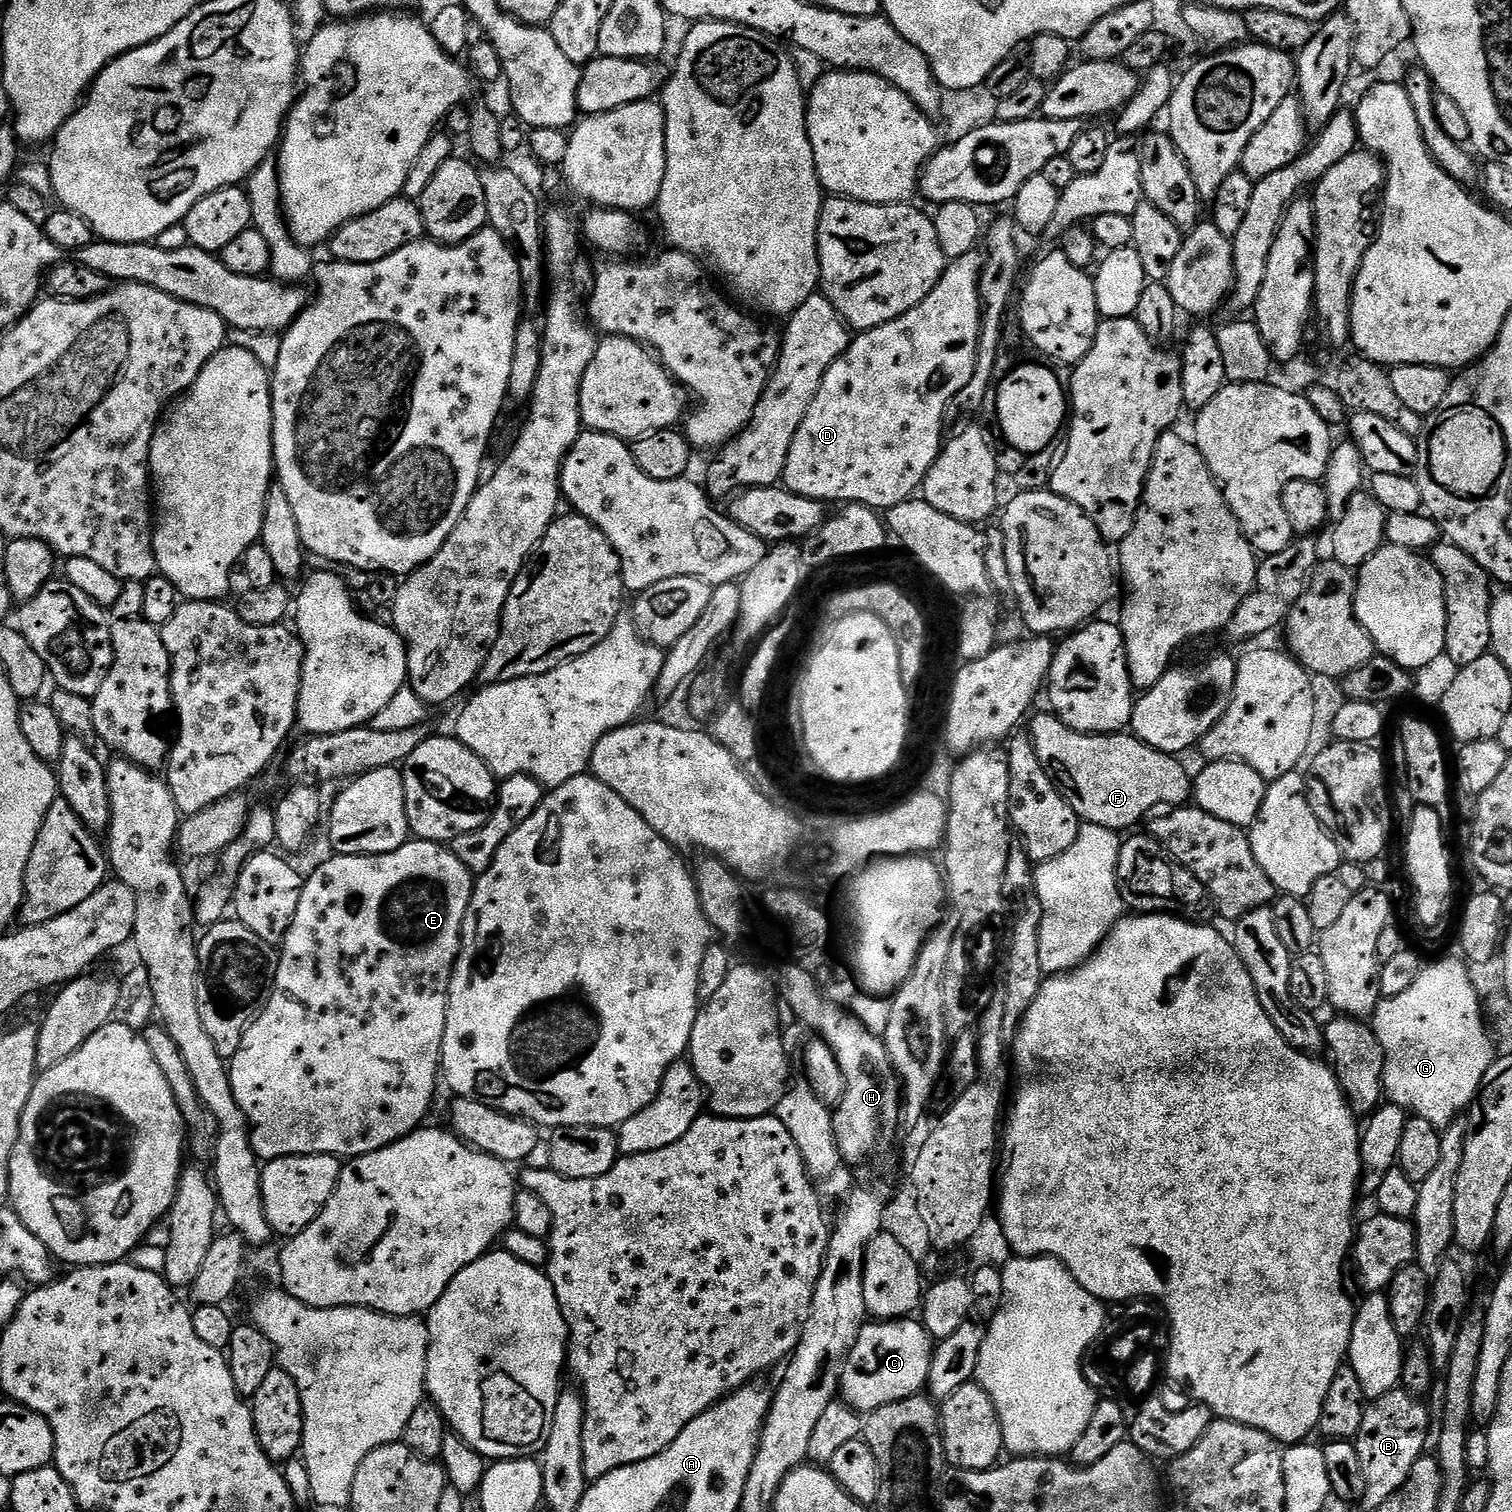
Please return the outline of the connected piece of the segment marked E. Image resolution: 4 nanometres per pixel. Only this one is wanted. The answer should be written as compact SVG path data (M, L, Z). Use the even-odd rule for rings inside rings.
M412 838L412 839L409 839L409 841L408 841L408 843L406 843L406 844L403 844L403 845L402 845L402 847L401 847L401 848L399 848L399 849L398 849L398 850L394 850L394 851L393 851L393 852L387 852L387 853L386 853L386 854L378 854L378 855L377 855L377 856L338 856L338 855L333 855L333 856L332 856L332 857L331 857L331 859L332 859L332 860L328 860L328 861L326 861L326 862L325 862L325 864L320 864L320 865L318 865L318 866L317 866L317 868L316 868L316 869L314 869L314 870L313 870L313 872L312 872L312 873L310 873L310 874L309 874L309 873L307 873L307 876L306 876L306 879L305 879L305 881L304 881L304 889L303 889L303 890L302 890L302 898L298 898L298 910L294 910L294 918L293 918L293 919L292 919L292 921L291 921L291 922L290 922L290 930L289 930L289 931L288 931L288 932L286 932L286 933L284 933L284 935L283 935L283 937L282 937L282 943L284 943L284 945L282 945L282 946L281 946L281 948L280 948L280 956L279 956L279 952L278 952L278 959L277 959L277 960L276 960L276 961L275 961L275 964L274 964L274 979L273 979L273 981L272 981L272 987L271 987L271 989L270 989L270 995L269 995L269 996L268 996L268 997L267 997L267 1000L266 1000L266 1003L265 1003L265 1006L264 1006L264 1009L262 1009L262 1011L261 1011L261 1012L260 1012L260 1015L259 1015L259 1016L257 1016L257 1017L256 1017L256 1019L255 1019L255 1020L253 1020L253 1021L252 1021L252 1024L251 1024L251 1026L249 1026L249 1028L248 1028L248 1029L246 1029L246 1031L244 1031L244 1037L243 1037L243 1038L242 1038L242 1042L241 1042L241 1043L240 1043L240 1048L239 1048L239 1050L237 1050L237 1052L236 1052L236 1055L235 1055L235 1056L233 1056L233 1057L232 1057L232 1059L231 1059L231 1061L230 1061L230 1075L231 1075L231 1077L232 1077L232 1089L233 1089L233 1090L234 1090L234 1098L235 1098L235 1099L236 1099L236 1101L237 1101L237 1102L238 1102L238 1106L239 1106L239 1107L240 1107L240 1109L241 1109L241 1110L242 1110L242 1114L243 1114L243 1115L244 1115L244 1116L247 1116L247 1118L248 1118L248 1122L249 1122L249 1125L250 1125L250 1139L251 1139L251 1141L252 1141L252 1149L254 1149L254 1150L255 1150L255 1152L256 1152L256 1155L257 1155L257 1157L259 1157L259 1159L260 1159L260 1160L261 1160L261 1161L264 1161L264 1162L267 1162L267 1161L269 1161L269 1160L277 1160L277 1158L279 1158L279 1156L334 1156L334 1157L340 1157L340 1158L351 1158L351 1157L353 1157L353 1156L365 1156L365 1155L366 1155L366 1154L370 1154L370 1153L371 1153L371 1152L373 1152L373 1151L374 1151L374 1150L382 1150L382 1149L383 1149L383 1148L384 1148L384 1147L386 1147L386 1146L387 1146L387 1145L388 1145L388 1144L393 1144L393 1143L394 1143L394 1141L395 1141L395 1140L400 1140L400 1139L402 1139L402 1138L403 1138L403 1137L404 1137L404 1136L408 1136L408 1135L410 1135L410 1134L411 1134L411 1133L412 1133L412 1132L414 1132L414 1131L416 1131L416 1129L417 1129L417 1128L419 1128L419 1127L421 1127L421 1125L423 1125L423 1124L424 1124L424 1123L425 1123L425 1120L424 1120L424 1115L426 1115L426 1114L427 1114L427 1112L428 1112L428 1107L430 1107L430 1106L431 1106L431 1104L432 1104L432 1095L434 1095L434 1094L435 1094L435 1092L436 1092L436 1080L437 1080L437 1084L438 1084L438 1077L439 1077L439 1076L440 1076L440 1075L441 1075L441 1072L442 1072L442 1069L441 1069L441 1066L440 1066L440 1047L441 1047L441 1046L442 1046L442 1038L443 1038L443 1037L444 1037L444 1031L445 1031L445 1030L446 1030L446 1010L447 1010L447 1009L448 1009L448 987L449 987L449 986L450 986L450 982L451 982L451 981L452 981L452 972L453 972L453 970L454 970L454 969L455 969L455 968L456 968L456 959L457 959L457 958L458 958L458 954L459 954L459 953L460 953L460 931L461 931L461 930L462 930L462 926L463 926L463 925L464 925L464 915L465 915L465 914L466 914L466 910L467 910L467 909L468 909L468 903L469 903L469 902L470 902L470 898L471 898L471 897L472 897L472 885L473 885L473 883L474 883L474 876L473 876L473 873L471 873L471 872L469 872L469 871L468 871L468 867L467 867L467 866L466 866L466 865L464 865L464 864L463 864L463 863L462 863L462 861L460 861L460 859L458 859L458 858L457 858L457 857L456 857L456 855L454 855L454 854L453 854L453 853L452 853L452 849L451 849L451 847L448 847L448 846L445 846L445 845L444 845L444 844L443 844L443 843L440 843L440 842L437 842L437 841L435 841L435 840L418 840L418 839L415 839L415 838Z

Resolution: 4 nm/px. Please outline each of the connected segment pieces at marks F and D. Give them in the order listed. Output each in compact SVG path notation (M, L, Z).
M1055 714L1047 715L1031 717L1032 745L1042 770L1083 823L1125 830L1165 806L1184 806L1193 799L1193 781L1175 755L1151 748L1132 734L1076 732Z
M973 250L970 254L962 254L962 258L951 261L945 267L938 286L934 286L934 290L918 306L914 306L906 314L902 314L882 326L870 329L869 332L859 333L849 343L848 349L836 359L834 366L830 366L830 370L826 370L826 374L822 378L822 386L818 390L814 402L810 402L810 410L806 410L806 418L802 418L802 426L798 426L798 434L794 434L794 442L790 446L790 454L786 458L784 467L783 487L794 494L815 500L825 502L842 500L840 502L845 505L862 504L875 510L887 510L909 499L915 493L912 491L915 488L917 491L923 485L930 466L940 456L942 447L940 431L944 428L944 411L949 411L952 399L970 382L971 375L974 374L981 322L979 280L984 263L979 251Z

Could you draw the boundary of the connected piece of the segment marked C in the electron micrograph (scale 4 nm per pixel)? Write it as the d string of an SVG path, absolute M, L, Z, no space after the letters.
M916 1318L876 1320L865 1323L856 1335L848 1359L840 1370L839 1395L856 1412L871 1414L890 1402L905 1400L925 1391L934 1341Z

